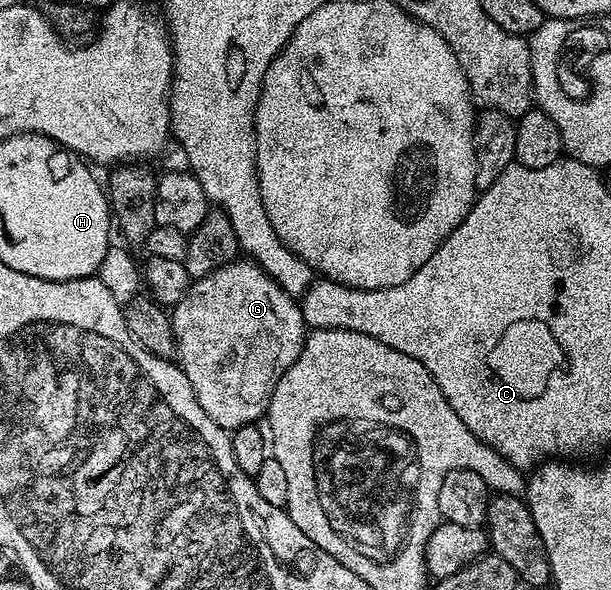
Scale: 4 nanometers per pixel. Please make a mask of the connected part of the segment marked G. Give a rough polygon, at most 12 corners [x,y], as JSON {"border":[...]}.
{"border":[[248,258],[172,305],[175,356],[226,430],[305,349],[300,303]]}

